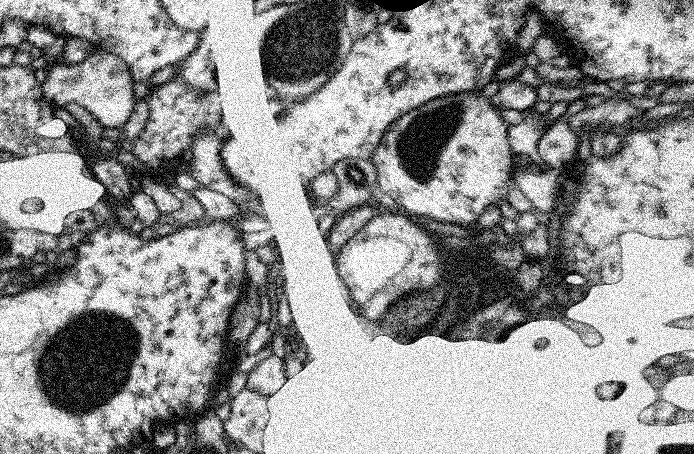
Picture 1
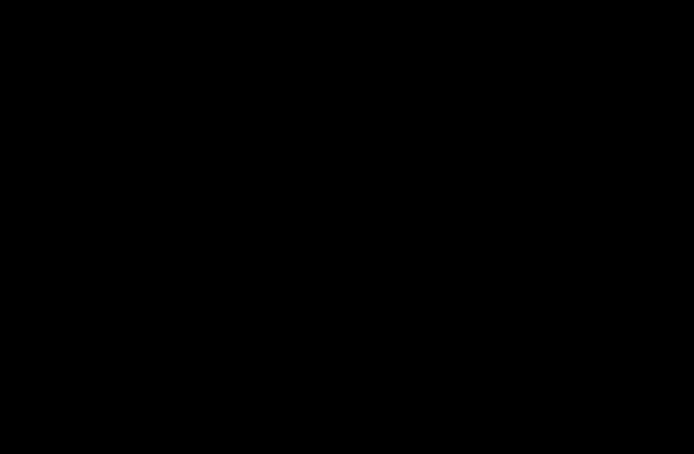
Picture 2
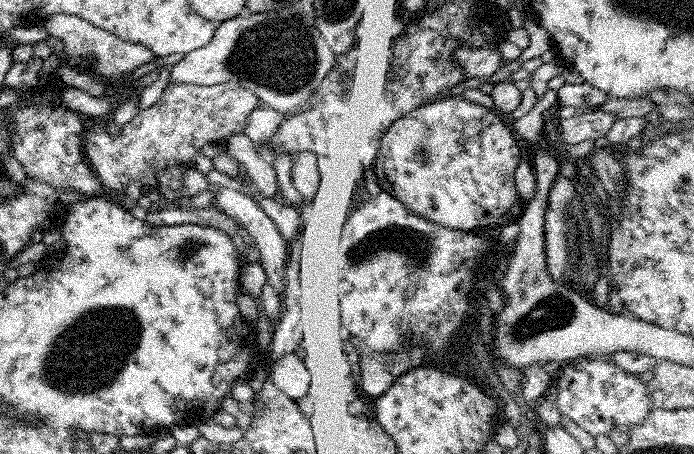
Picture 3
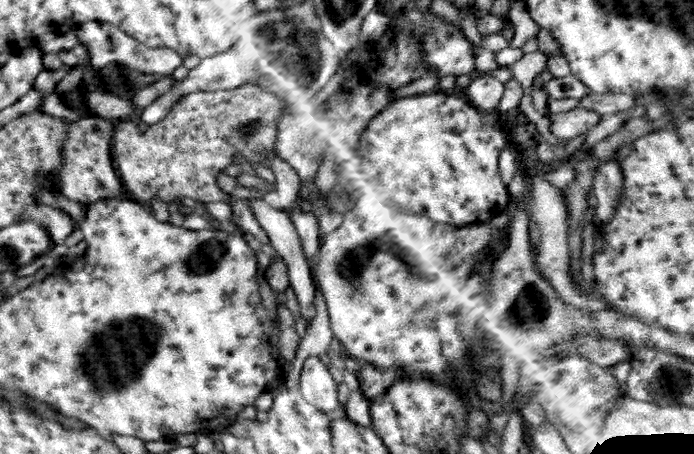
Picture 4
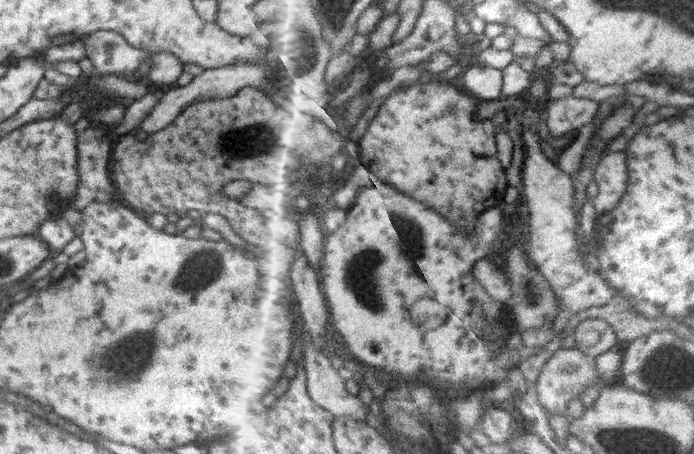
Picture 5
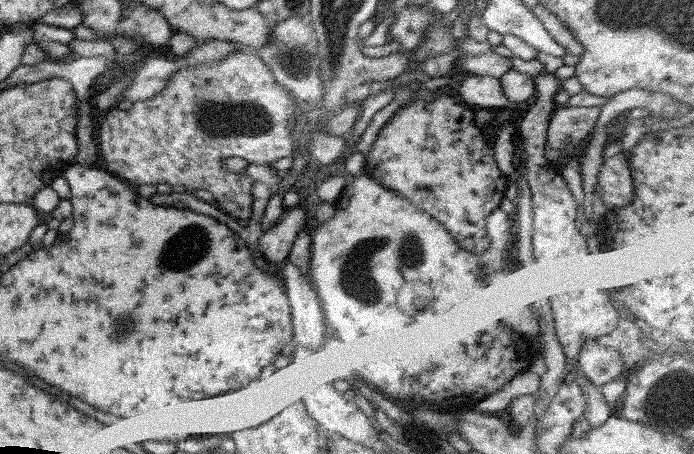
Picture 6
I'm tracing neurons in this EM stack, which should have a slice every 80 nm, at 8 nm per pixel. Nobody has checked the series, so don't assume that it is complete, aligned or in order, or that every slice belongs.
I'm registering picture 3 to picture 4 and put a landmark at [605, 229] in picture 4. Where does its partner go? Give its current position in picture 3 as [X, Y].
[627, 236]

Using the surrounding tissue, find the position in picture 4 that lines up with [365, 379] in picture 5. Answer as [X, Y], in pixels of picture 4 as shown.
[361, 383]

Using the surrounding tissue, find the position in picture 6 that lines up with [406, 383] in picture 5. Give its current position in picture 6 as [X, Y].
[401, 393]

